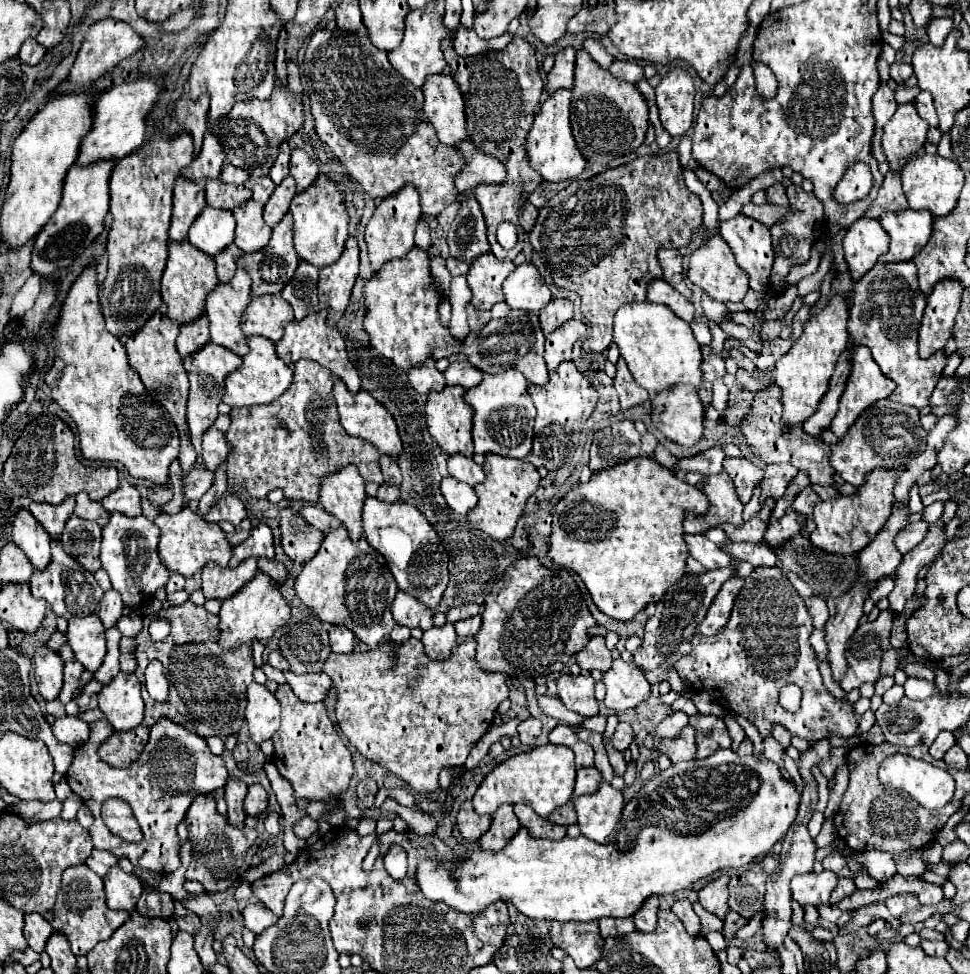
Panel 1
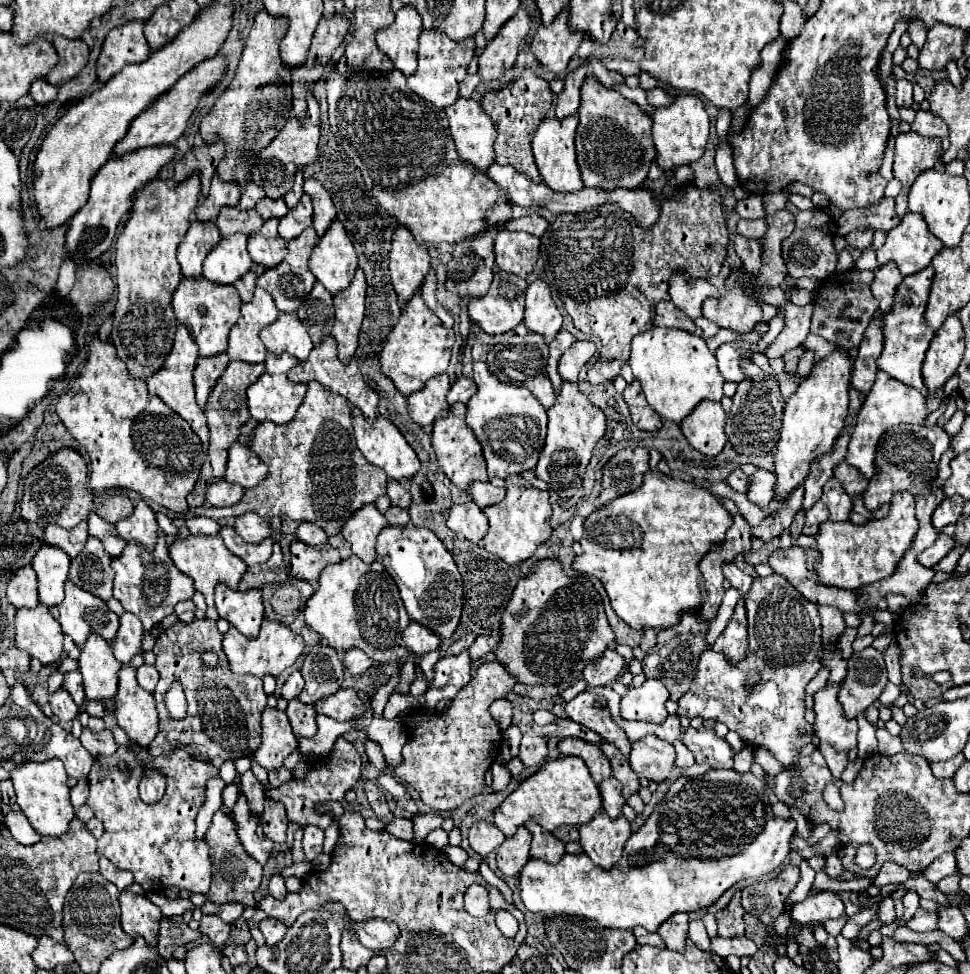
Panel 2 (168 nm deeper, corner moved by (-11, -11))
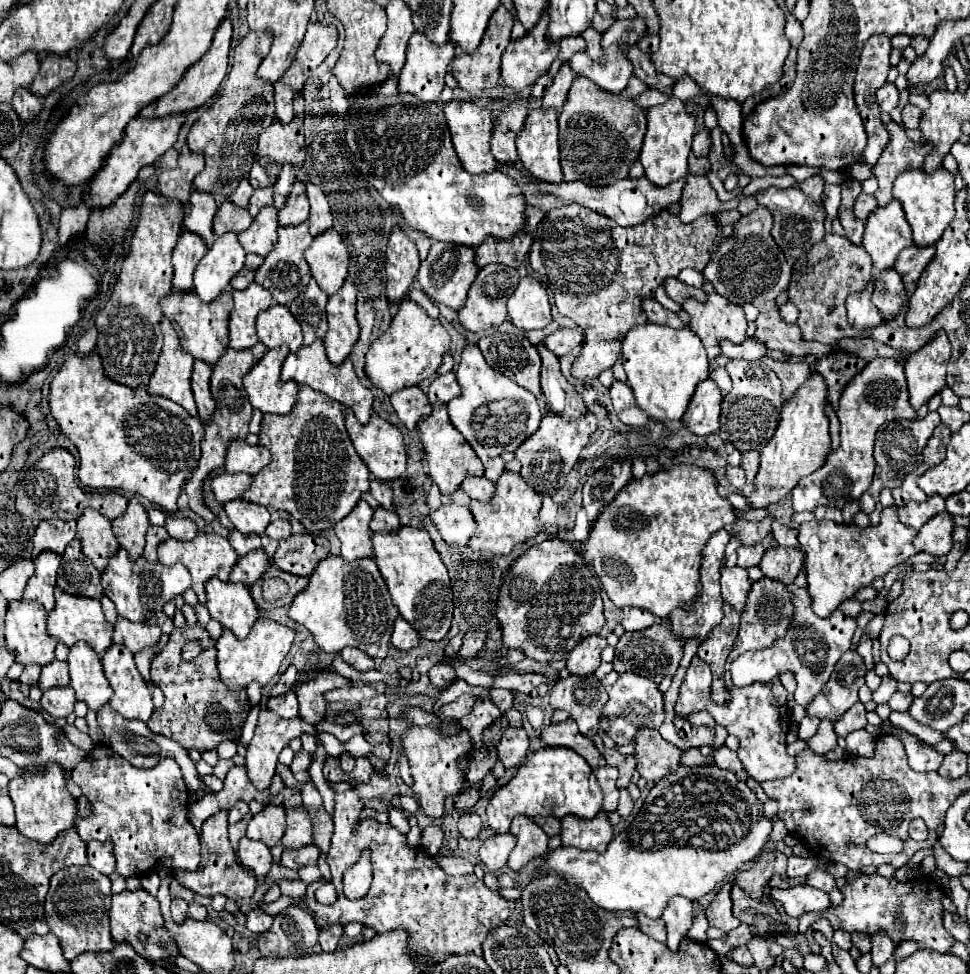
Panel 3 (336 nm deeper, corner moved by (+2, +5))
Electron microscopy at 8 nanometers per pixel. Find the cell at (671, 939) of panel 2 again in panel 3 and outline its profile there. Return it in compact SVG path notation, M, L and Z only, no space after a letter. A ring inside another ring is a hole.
M675 896L671 898L661 918L667 924L667 946L671 950L677 950L693 924L693 904L681 896Z

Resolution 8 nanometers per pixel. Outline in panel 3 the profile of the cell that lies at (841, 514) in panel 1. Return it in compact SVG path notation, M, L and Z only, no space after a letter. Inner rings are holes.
M885 508L881 512L879 526L869 528L833 524L831 520L811 520L801 524L799 542L805 550L807 592L811 598L813 612L819 618L827 618L839 608L839 604L853 598L857 590L861 590L863 586L871 586L875 578L883 578L891 568L915 556L915 536L917 530L901 524L893 508Z

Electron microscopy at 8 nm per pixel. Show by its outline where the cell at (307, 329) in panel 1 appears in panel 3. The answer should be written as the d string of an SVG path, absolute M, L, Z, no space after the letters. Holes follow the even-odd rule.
M321 340L313 342L311 346L301 346L299 352L295 354L289 354L287 360L283 362L283 370L281 370L281 380L287 382L287 380L295 380L297 384L305 384L317 392L323 392L325 396L329 396L331 400L337 400L339 404L343 404L345 408L351 408L355 412L355 418L361 422L361 424L367 424L369 418L371 418L371 406L373 406L373 396L371 396L371 390L367 390L353 366L351 366L351 360L347 358L343 364L335 366L335 364L329 364L327 356L325 356L325 346Z

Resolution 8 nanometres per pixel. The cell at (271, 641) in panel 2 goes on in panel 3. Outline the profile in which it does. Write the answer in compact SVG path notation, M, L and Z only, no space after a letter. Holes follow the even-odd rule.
M259 618L249 632L245 640L237 640L231 632L223 630L221 638L215 642L217 648L217 670L219 670L219 680L225 686L239 686L247 688L251 682L259 682L261 686L267 686L271 678L279 672L279 666L283 658L287 656L291 644L293 644L295 632L279 622L273 620L263 620Z

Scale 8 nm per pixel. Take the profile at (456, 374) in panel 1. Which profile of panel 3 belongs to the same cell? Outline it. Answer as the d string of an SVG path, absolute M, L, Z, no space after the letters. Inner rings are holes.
M449 372L449 374L437 376L437 378L431 382L429 392L427 392L427 398L429 398L431 404L435 404L435 402L447 404L449 400L457 398L459 392L461 392L461 388L459 388L459 384L457 384L457 378L455 378L453 372Z

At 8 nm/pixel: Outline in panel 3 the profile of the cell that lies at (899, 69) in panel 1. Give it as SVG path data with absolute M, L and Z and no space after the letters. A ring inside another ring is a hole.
M885 82L879 90L877 90L877 104L881 106L883 112L891 112L899 102L899 92L895 88L895 84Z

